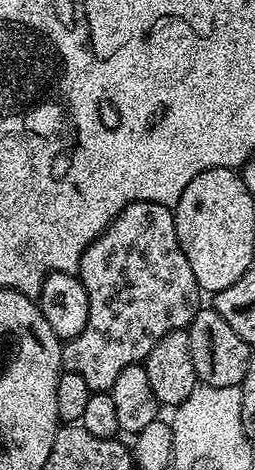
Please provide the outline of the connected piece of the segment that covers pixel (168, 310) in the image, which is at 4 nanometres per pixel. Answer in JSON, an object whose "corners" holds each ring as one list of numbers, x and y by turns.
{"corners":[[156,202,129,203,129,205,87,245,85,252,79,258,77,276,85,284,85,292,89,292,89,320,85,320,85,328,81,332,81,336,66,339,66,341,62,343,63,370,77,372,77,376,81,376,81,380,85,380,85,384,89,384,89,388,93,392,110,391,113,380,117,380,117,376,119,376,125,368,146,363,149,352,153,352,153,344,157,344,157,340,161,340,161,336,165,336,174,330,186,330,187,327,191,325,195,313,201,309,201,302,199,302,199,298,201,299,201,291,197,280,193,276,193,268,189,268,189,260,185,260,185,252,181,252,181,248,179,247,177,228,175,227,175,215,172,207,162,206]]}

